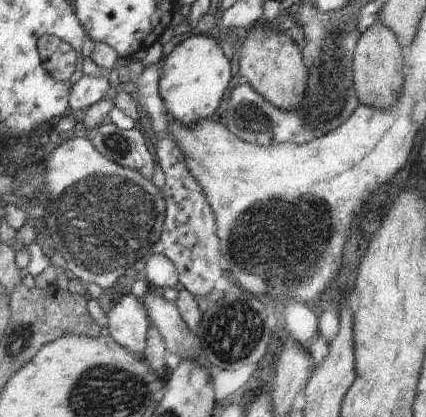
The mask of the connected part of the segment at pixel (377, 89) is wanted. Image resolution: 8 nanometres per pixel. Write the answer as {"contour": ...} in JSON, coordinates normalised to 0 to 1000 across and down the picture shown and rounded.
{"contour":[[[887,48],[845,82],[831,115],[826,170],[829,206],[847,249],[904,269],[934,247],[953,173],[948,127],[927,79]]]}

